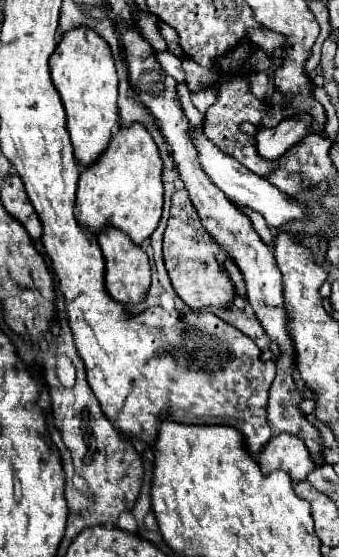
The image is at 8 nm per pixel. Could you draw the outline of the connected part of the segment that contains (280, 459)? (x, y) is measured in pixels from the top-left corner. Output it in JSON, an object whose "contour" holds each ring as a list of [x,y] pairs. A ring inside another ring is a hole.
{"contour":[[[286,433],[270,439],[266,449],[258,455],[258,465],[264,475],[282,469],[286,471],[292,481],[304,481],[306,475],[316,467],[306,445],[298,441],[298,437],[290,437]]]}

